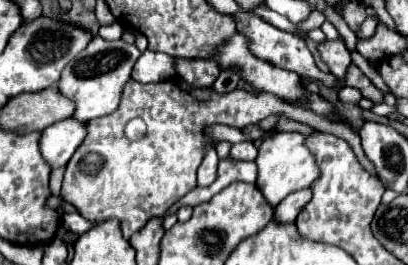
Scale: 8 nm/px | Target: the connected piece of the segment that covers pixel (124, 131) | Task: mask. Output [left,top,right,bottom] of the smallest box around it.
[61,78,377,238]

